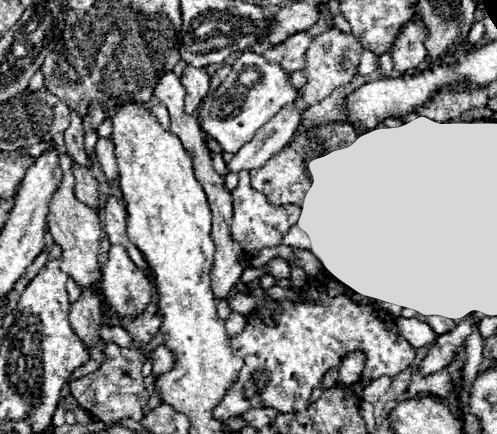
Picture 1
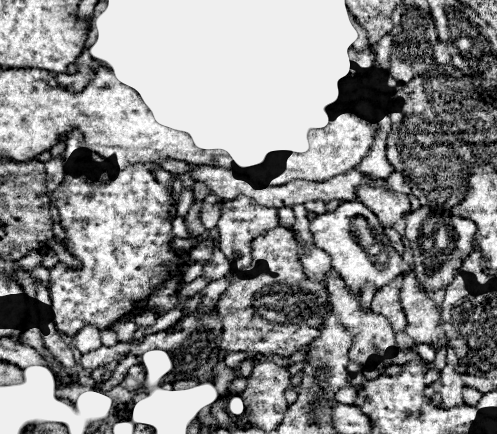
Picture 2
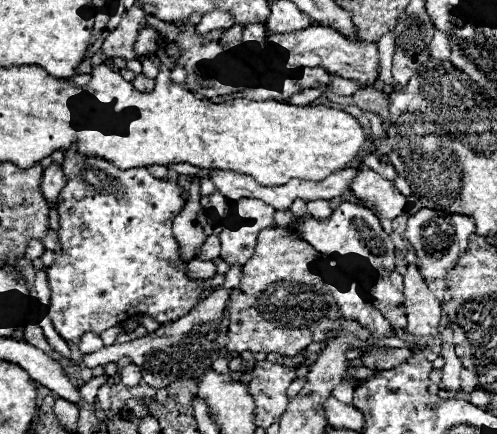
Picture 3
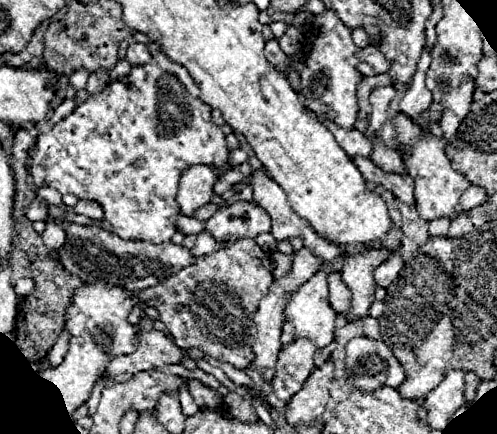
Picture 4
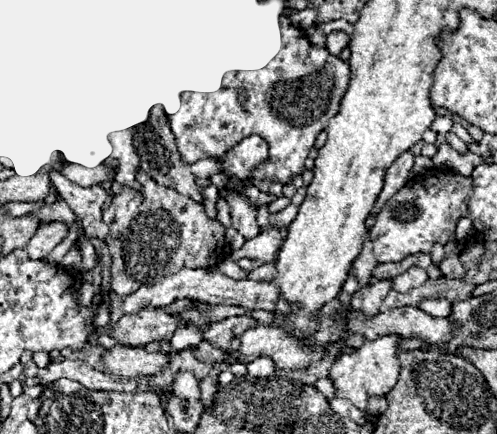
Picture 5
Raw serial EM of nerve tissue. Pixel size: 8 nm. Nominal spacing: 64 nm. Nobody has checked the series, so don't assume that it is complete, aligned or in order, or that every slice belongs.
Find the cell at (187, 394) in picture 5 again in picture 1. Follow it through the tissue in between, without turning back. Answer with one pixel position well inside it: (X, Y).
(213, 25)

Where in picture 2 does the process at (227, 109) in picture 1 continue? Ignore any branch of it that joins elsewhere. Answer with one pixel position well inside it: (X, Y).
(362, 253)

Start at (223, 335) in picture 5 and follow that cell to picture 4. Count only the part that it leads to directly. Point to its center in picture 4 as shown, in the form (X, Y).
(340, 299)

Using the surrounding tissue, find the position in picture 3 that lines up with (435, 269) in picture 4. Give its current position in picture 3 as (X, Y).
(416, 119)

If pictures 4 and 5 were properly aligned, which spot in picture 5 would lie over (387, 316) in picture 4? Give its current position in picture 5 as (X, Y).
(230, 386)

